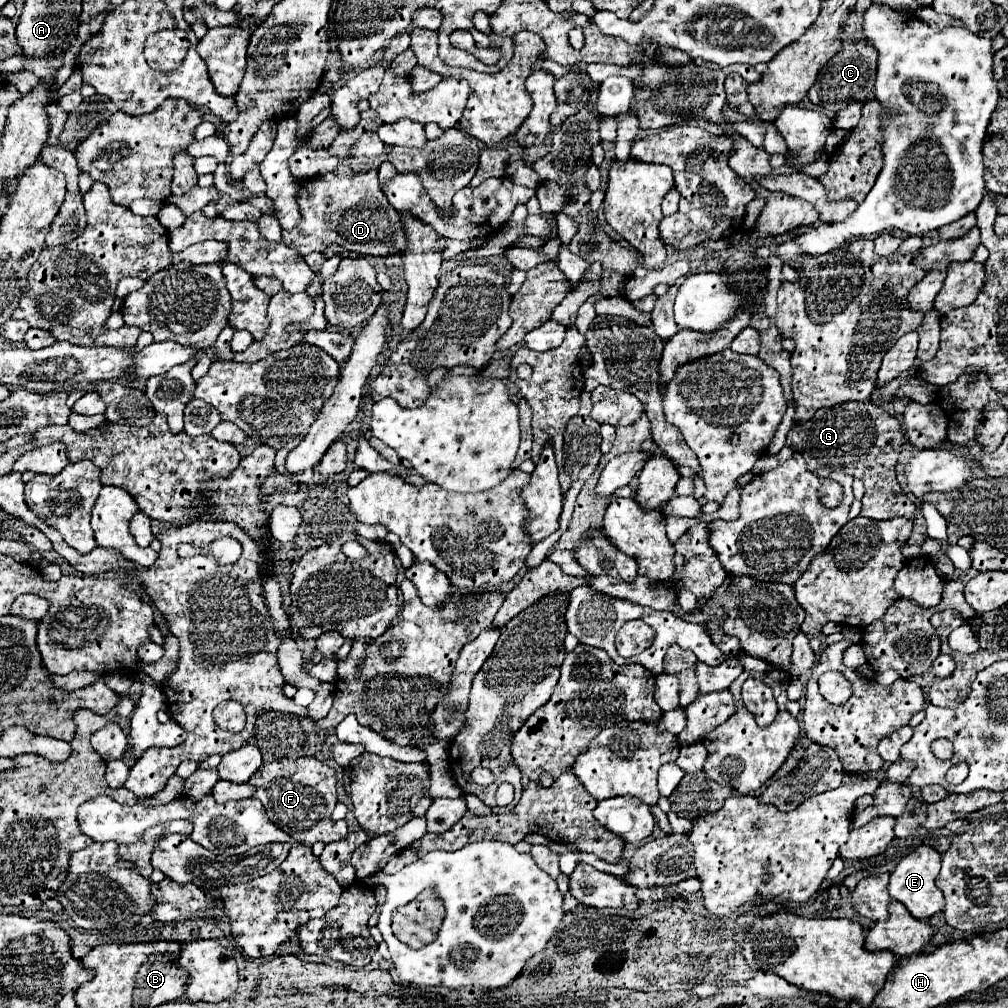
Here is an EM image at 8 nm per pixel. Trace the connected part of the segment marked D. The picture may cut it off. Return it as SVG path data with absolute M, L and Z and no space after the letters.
M340 163L326 175L320 173L314 179L304 179L300 181L298 205L302 223L294 231L282 231L282 239L284 245L302 257L312 251L322 253L330 245L338 245L336 251L342 255L390 255L402 251L402 243L406 241L402 223L398 223L398 211L386 203L380 191L376 169L354 173L346 163Z

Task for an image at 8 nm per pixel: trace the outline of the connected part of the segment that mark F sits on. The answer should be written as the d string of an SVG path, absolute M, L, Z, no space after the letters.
M316 757L276 759L264 763L250 777L250 783L256 785L254 797L262 801L270 821L296 841L314 845L316 841L332 843L346 837L348 829L332 829L334 821L330 819L336 805L336 771L326 763L320 763Z

